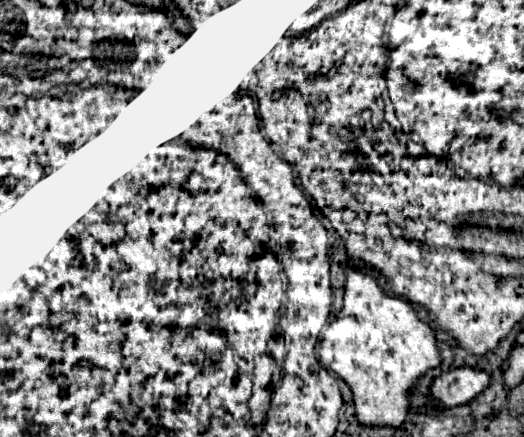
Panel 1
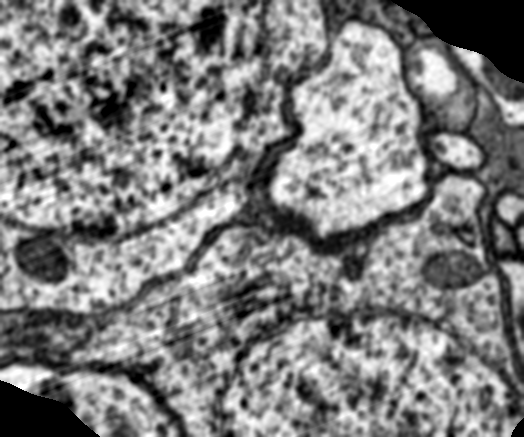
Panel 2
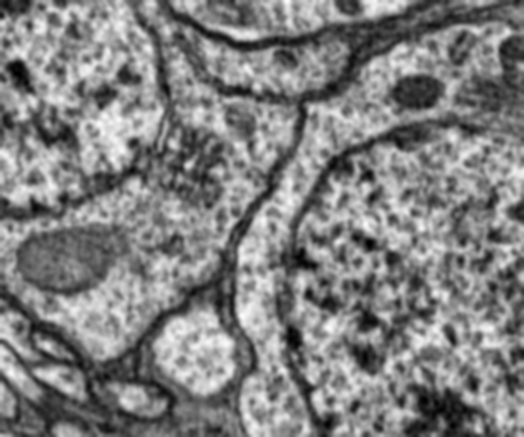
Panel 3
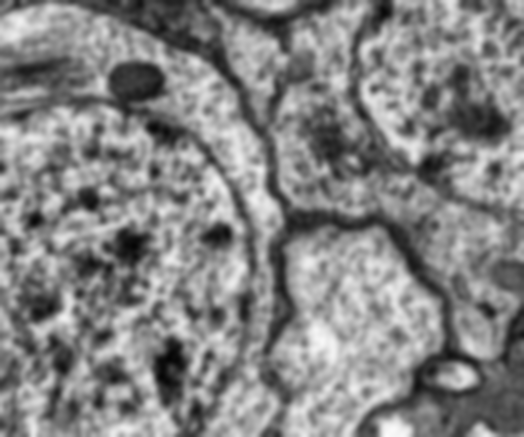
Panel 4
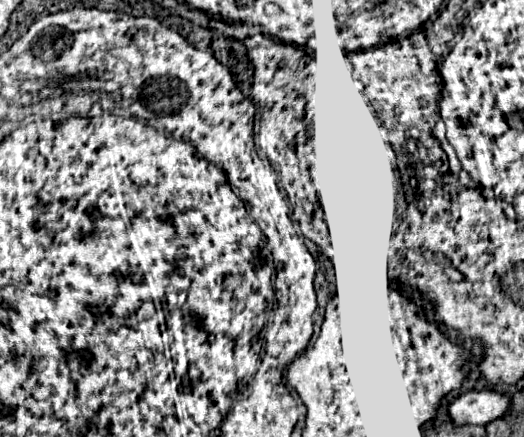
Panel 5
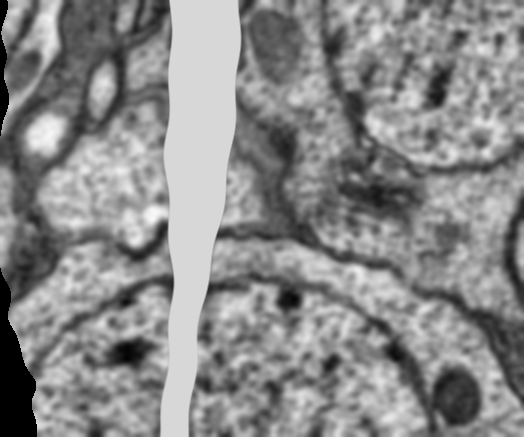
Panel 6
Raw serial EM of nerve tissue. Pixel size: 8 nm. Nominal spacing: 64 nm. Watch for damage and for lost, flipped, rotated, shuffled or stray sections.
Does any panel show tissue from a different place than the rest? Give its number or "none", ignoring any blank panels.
none

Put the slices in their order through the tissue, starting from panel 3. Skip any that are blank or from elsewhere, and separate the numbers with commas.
3, 1, 5, 6, 2, 4

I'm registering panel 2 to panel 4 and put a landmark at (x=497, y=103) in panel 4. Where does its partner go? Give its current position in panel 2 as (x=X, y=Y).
(x=370, y=413)

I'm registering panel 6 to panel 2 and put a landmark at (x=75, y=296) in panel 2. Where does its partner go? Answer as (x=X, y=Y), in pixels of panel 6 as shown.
(x=474, y=347)

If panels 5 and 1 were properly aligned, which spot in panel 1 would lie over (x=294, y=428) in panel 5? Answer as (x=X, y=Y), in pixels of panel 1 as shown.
(x=339, y=411)

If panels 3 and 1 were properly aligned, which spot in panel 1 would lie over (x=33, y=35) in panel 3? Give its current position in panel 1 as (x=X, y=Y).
(x=520, y=14)

